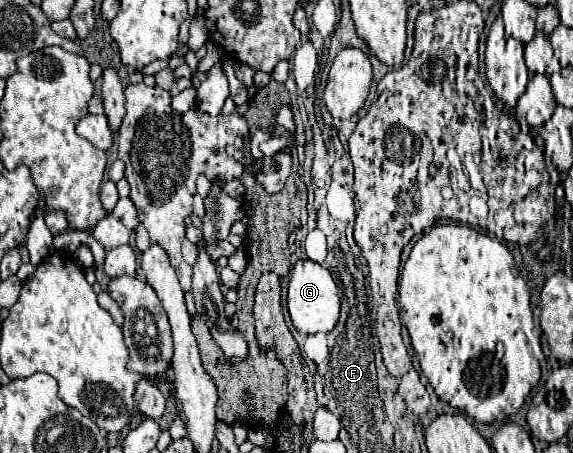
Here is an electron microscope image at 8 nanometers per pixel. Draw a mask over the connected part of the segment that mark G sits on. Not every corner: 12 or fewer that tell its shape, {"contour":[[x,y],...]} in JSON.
{"contour":[[309,259],[291,271],[287,307],[299,333],[339,319],[331,273]]}

